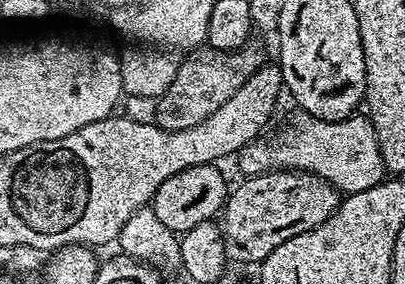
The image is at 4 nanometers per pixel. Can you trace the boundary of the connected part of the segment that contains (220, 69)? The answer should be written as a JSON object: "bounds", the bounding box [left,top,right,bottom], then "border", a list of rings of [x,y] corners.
{"bounds":[155,47,263,131],"border":[[[208,47],[192,49],[183,59],[179,71],[175,71],[171,87],[156,98],[155,124],[167,131],[187,131],[187,127],[195,127],[215,115],[215,111],[219,111],[219,107],[223,107],[223,103],[227,103],[227,99],[231,99],[231,95],[235,95],[235,91],[239,91],[239,87],[243,87],[263,64],[260,51],[253,48],[233,49],[230,53]]]}

